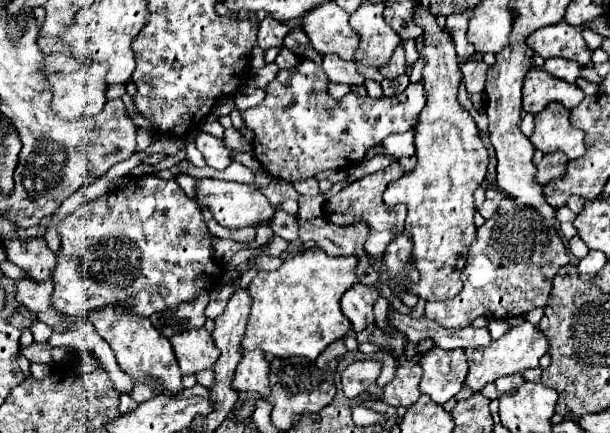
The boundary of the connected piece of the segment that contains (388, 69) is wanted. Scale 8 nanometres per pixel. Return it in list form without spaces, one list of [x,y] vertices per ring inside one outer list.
[[[398,45],[396,51],[394,51],[394,55],[392,55],[392,59],[384,67],[380,67],[380,73],[386,79],[394,79],[398,75],[404,75],[404,71],[406,71],[406,65],[404,65],[404,47]]]

